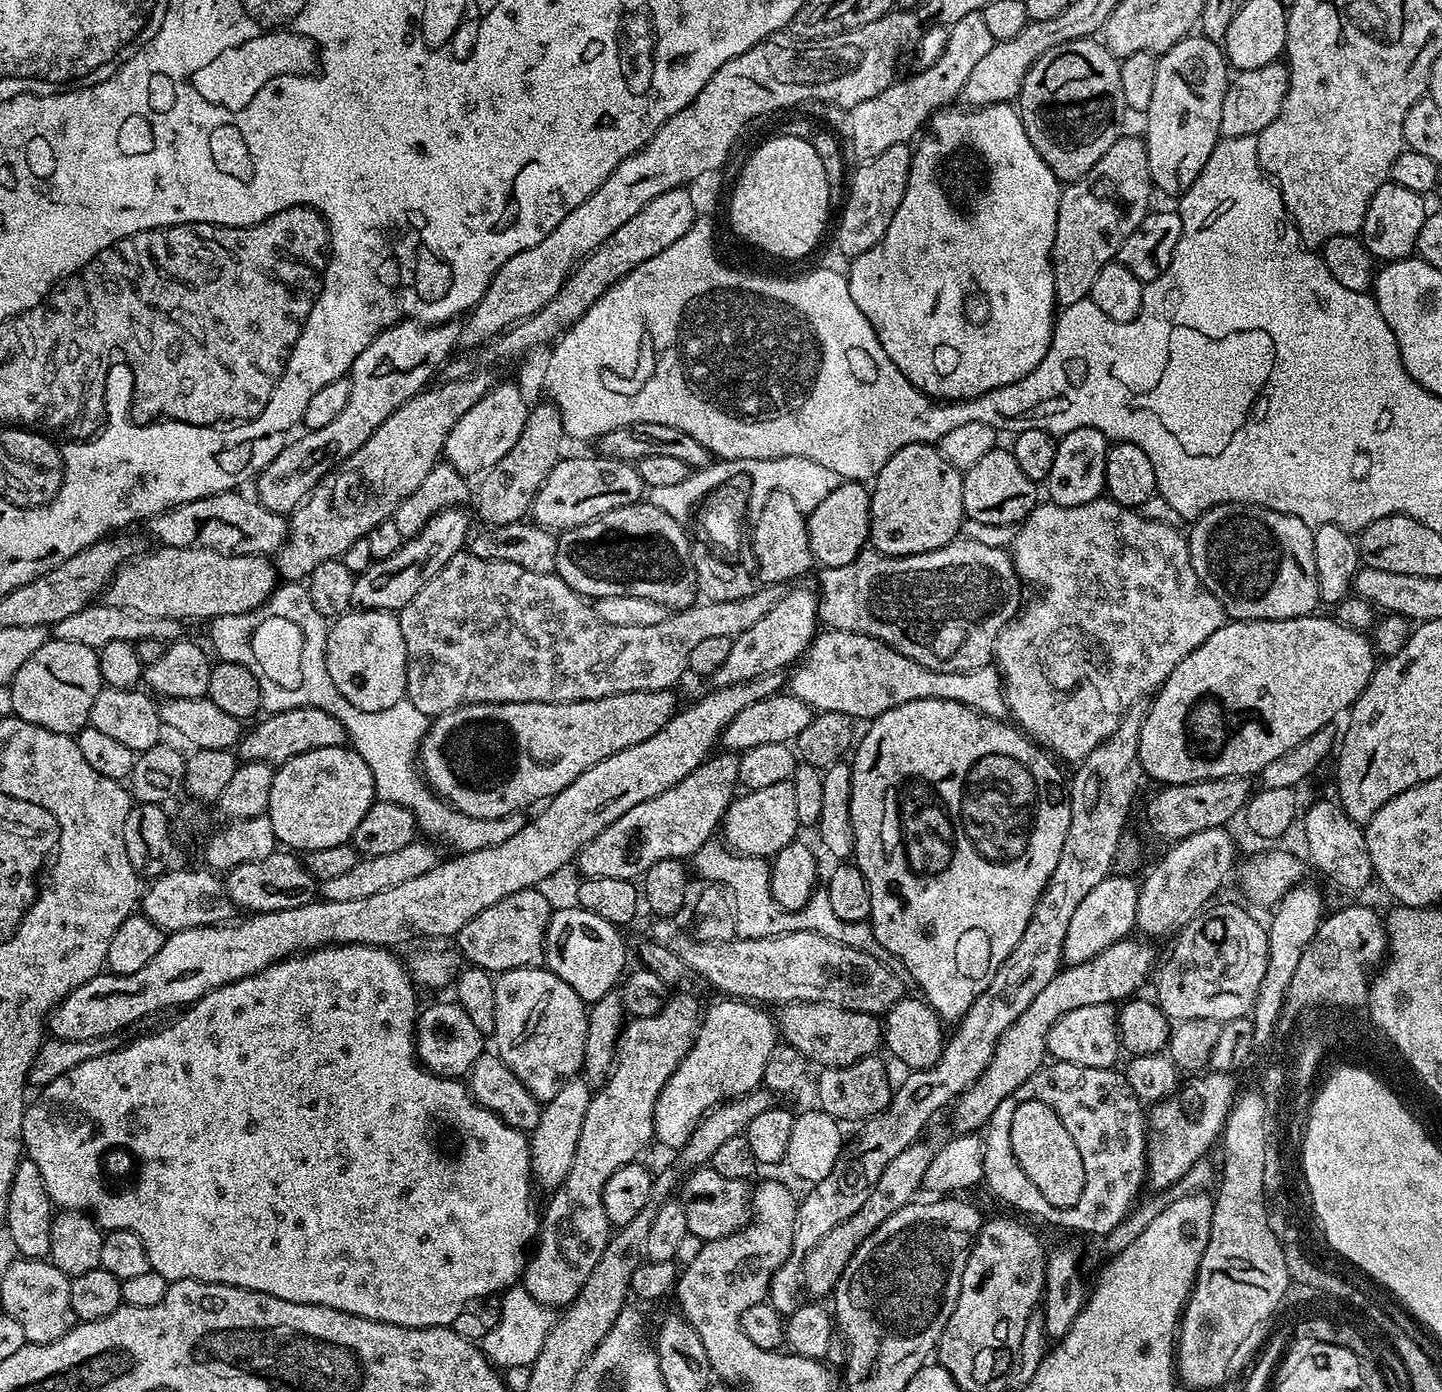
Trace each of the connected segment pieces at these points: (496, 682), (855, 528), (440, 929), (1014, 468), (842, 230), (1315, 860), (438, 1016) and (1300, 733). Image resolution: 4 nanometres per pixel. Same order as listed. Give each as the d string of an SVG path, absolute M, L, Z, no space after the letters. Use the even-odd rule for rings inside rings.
M462 550L406 606L401 608L398 615L402 626L402 638L406 638L406 654L408 655L408 690L406 698L422 714L430 718L435 718L446 714L455 708L461 708L463 704L521 704L522 702L538 702L539 704L569 704L579 700L597 700L603 696L613 696L614 694L626 694L627 692L657 692L663 688L675 689L676 683L683 676L686 676L690 650L696 649L705 638L730 638L735 640L754 622L767 614L771 608L779 602L782 595L782 588L779 584L770 584L757 587L746 598L738 598L730 602L710 602L704 600L691 604L688 608L681 608L673 611L665 620L658 622L658 626L610 626L602 622L602 618L597 616L595 607L582 599L562 578L553 573L534 574L534 570L522 570L522 566L514 566L514 562L502 562L501 560L483 560L474 558L472 553Z
M842 482L837 488L830 490L830 494L826 494L826 499L818 506L814 506L812 512L807 513L812 559L821 569L846 566L846 562L854 562L860 557L869 543L868 531L870 530L871 509L872 493L863 483Z
M779 675L759 676L753 680L743 680L740 684L728 684L725 688L713 687L712 692L708 692L701 698L697 704L692 704L689 708L681 707L675 716L670 718L670 722L666 722L666 726L662 726L662 730L658 730L658 734L654 734L654 738L646 738L646 742L638 742L638 746L630 746L626 750L618 750L614 754L610 754L610 758L606 758L602 762L598 762L594 766L590 766L590 770L586 770L582 774L578 774L578 778L574 778L574 782L570 782L570 786L566 786L566 790L562 790L558 795L552 797L543 805L544 808L536 817L529 819L521 829L518 830L512 838L506 839L500 845L490 845L484 849L478 849L474 852L462 852L453 855L453 860L437 863L436 867L426 870L426 874L418 874L418 878L414 878L407 884L409 894L408 900L412 903L412 908L416 912L404 912L404 892L405 885L394 886L392 889L382 890L381 893L373 894L368 898L358 898L357 901L334 902L321 898L317 898L310 904L302 906L294 906L290 910L274 910L273 912L258 912L249 915L248 920L244 920L241 924L237 922L229 922L226 924L215 924L214 926L202 926L201 928L191 928L190 930L182 930L181 932L171 933L165 939L162 950L158 950L158 954L154 954L154 958L150 958L150 962L146 962L146 966L142 966L142 970L138 970L134 974L126 974L118 976L115 974L101 974L96 976L90 982L86 982L82 986L78 986L78 990L74 990L67 998L64 999L56 1007L56 1011L50 1017L50 1032L55 1039L58 1040L96 1040L99 1036L116 1036L120 1034L123 1028L128 1028L131 1024L139 1022L143 1016L152 1016L155 1012L160 1012L163 1008L172 1008L175 1004L184 1004L183 1006L191 1006L200 1000L206 994L210 994L214 990L218 990L227 984L238 982L247 976L257 976L262 970L266 970L271 964L276 964L279 960L287 960L290 956L298 956L305 952L311 952L313 948L322 948L333 944L369 944L375 948L395 949L395 944L400 944L403 940L416 940L419 936L448 936L455 937L457 932L462 930L462 926L466 926L466 922L470 922L470 918L474 918L478 914L482 914L482 910L486 910L486 906L494 906L494 902L502 902L502 898L506 898L510 894L514 894L518 890L526 890L527 888L535 888L543 885L543 880L551 878L555 872L563 870L567 864L571 865L579 856L582 846L586 846L586 842L590 842L594 838L598 838L598 834L602 834L602 830L606 830L606 826L610 826L610 822L614 822L618 818L622 818L622 814L626 814L626 810L630 810L633 806L638 806L642 802L646 802L650 798L654 798L658 794L662 794L662 790L670 790L678 782L682 782L682 778L686 778L686 774L690 774L701 762L707 760L710 753L717 747L718 741L723 737L724 731L728 723L734 718L734 714L738 714L741 710L746 710L746 706L750 706L754 702L758 702L767 696L777 695L781 691Z
M1003 446L990 450L974 466L970 466L963 473L964 489L962 502L964 503L965 517L974 522L986 522L990 526L1019 525L1033 510L1036 509L1037 481L1026 478L1014 458L1014 454Z
M908 144L890 146L890 150L882 150L878 158L863 161L856 173L851 173L850 183L842 205L844 213L840 216L840 225L836 228L836 244L840 252L847 258L855 258L866 254L886 234L890 226L890 218L894 218L894 210L898 210L898 202L906 194L906 182L912 165L913 149Z
M1335 799L1320 800L1317 804L1312 804L1308 808L1308 813L1303 813L1304 832L1308 835L1308 856L1312 859L1312 864L1324 876L1329 876L1336 884L1344 884L1348 892L1360 892L1368 883L1373 883L1374 873L1370 862L1370 850L1366 846L1364 828L1355 820L1351 820L1344 813L1343 808Z
M449 1002L449 1004L432 1004L428 1009L421 1011L416 1018L416 1055L425 1068L429 1068L435 1076L450 1076L453 1078L464 1078L471 1073L474 1062L485 1051L486 1040L481 1036L474 1022L470 1022L466 1010L462 1010L459 1004Z
M1320 615L1299 616L1289 620L1233 620L1225 622L1221 628L1214 630L1214 634L1210 634L1210 638L1206 638L1206 642L1202 642L1202 646L1198 646L1198 650L1186 654L1186 658L1182 658L1182 662L1178 662L1178 666L1174 666L1174 670L1164 679L1158 691L1151 697L1150 703L1152 705L1150 703L1147 705L1142 730L1138 738L1138 758L1143 775L1147 779L1149 776L1150 779L1157 780L1157 785L1160 786L1193 784L1199 780L1226 778L1227 776L1252 778L1260 773L1269 762L1274 762L1274 758L1281 757L1288 750L1292 750L1294 746L1298 746L1300 742L1306 741L1306 738L1310 738L1316 731L1331 725L1339 712L1347 713L1362 694L1362 690L1366 690L1372 673L1376 671L1378 652L1373 641L1365 633L1342 626L1331 615Z

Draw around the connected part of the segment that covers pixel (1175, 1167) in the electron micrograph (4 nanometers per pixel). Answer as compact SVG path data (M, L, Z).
M1205 1071L1185 1079L1176 1090L1147 1109L1149 1185L1168 1188L1179 1185L1180 1179L1198 1161L1205 1159L1212 1143L1221 1139L1224 1124L1238 1099L1237 1077L1230 1072Z

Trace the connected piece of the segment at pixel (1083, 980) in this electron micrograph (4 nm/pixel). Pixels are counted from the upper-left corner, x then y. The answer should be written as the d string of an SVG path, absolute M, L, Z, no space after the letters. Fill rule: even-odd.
M1144 938L1119 940L1114 942L1114 946L1106 946L1106 950L1102 950L1102 954L1098 954L1093 960L1061 967L1054 978L1046 982L1046 987L1034 997L1034 1002L1030 1002L1030 1006L1004 1031L986 1070L962 1095L956 1097L951 1109L955 1131L972 1134L983 1129L1000 1103L1035 1074L1046 1060L1048 1028L1054 1026L1054 1022L1058 1022L1062 1014L1078 1006L1116 1004L1135 997L1139 993L1136 991L1147 982L1152 967L1153 972L1157 967L1156 952L1147 943L1151 944Z

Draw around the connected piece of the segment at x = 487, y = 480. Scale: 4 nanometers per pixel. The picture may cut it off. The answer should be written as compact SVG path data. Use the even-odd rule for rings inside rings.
M543 402L533 403L528 409L526 426L522 426L522 434L518 434L518 442L510 446L510 450L494 467L483 473L480 489L475 489L474 504L476 512L484 519L485 525L518 524L531 513L532 503L550 470L562 458L560 440L564 436L562 414L555 404Z

